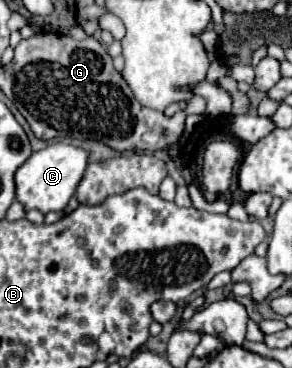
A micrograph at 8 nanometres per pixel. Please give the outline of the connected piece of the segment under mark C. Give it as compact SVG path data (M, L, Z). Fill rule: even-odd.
M51 144L39 152L33 152L23 166L17 168L17 202L25 210L39 210L41 214L59 212L75 194L75 186L81 180L87 166L87 152L69 144Z

